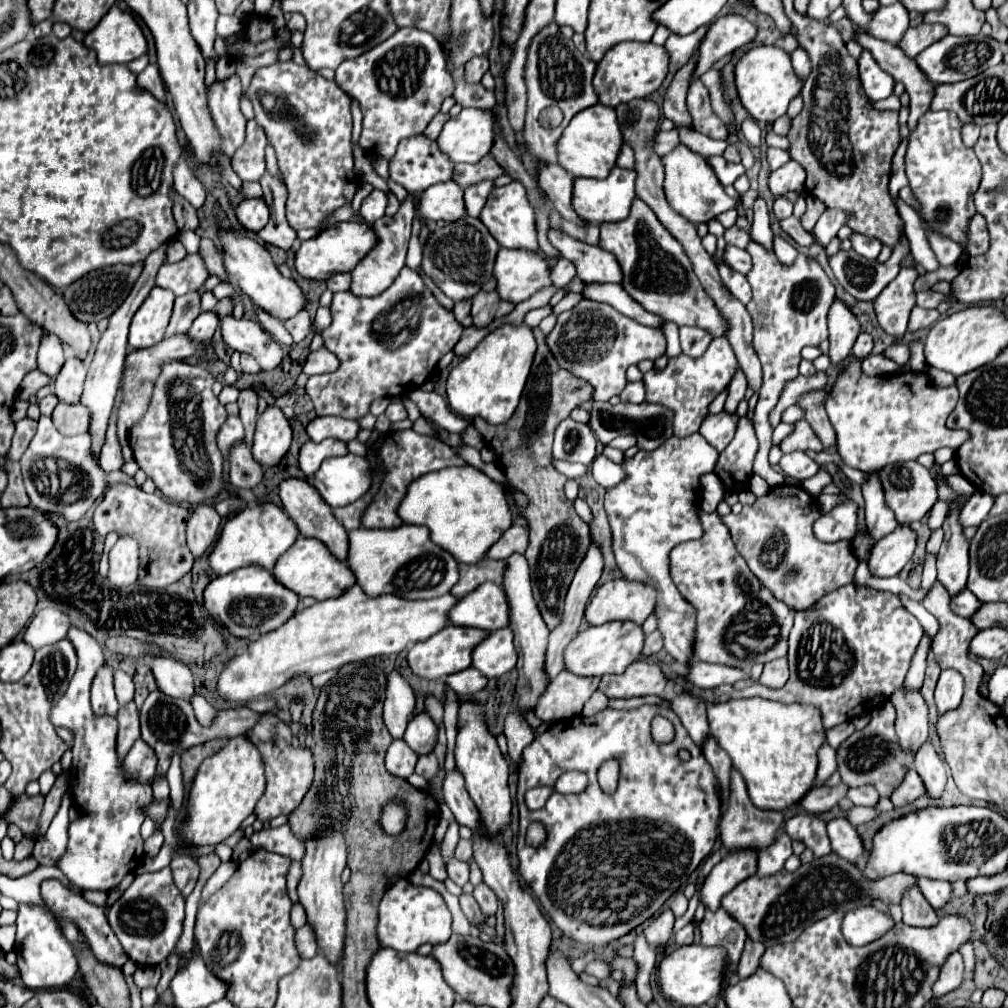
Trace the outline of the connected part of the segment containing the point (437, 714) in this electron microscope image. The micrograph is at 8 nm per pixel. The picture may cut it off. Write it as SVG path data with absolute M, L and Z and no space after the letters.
M427 695L425 705L430 715L432 715L435 723L439 726L442 722L444 714L443 704L434 696Z

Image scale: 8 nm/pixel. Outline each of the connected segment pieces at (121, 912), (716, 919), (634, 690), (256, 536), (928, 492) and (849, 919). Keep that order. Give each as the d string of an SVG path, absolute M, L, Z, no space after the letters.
M164 867L156 873L144 873L124 891L124 895L108 909L108 923L122 943L126 955L138 965L158 965L166 961L182 935L186 897L172 879L172 869Z
M718 909L716 913L706 911L704 921L700 923L700 931L702 931L700 945L726 949L726 967L722 977L722 989L726 989L740 961L740 953L746 943L746 933L742 925L738 925L724 909Z
M634 661L622 675L604 675L598 691L602 691L608 699L628 699L640 695L662 695L664 685L666 679L656 663Z
M260 503L256 507L246 507L238 515L230 517L224 523L222 535L210 553L210 567L218 575L232 573L238 567L248 567L248 565L260 565L268 571L274 569L278 557L294 545L296 537L300 535L296 523L286 515L286 511L274 503Z
M906 461L906 463L886 465L880 471L880 483L882 483L882 489L884 489L886 505L894 511L896 521L900 525L920 521L932 509L932 505L938 501L934 475L928 469L924 469L918 461Z
M866 905L862 909L846 913L842 923L842 933L850 945L860 947L886 935L890 929L894 929L894 925L896 921L890 915L878 911L872 905Z

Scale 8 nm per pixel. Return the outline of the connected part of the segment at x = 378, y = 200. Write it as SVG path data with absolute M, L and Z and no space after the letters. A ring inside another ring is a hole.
M374 189L374 191L372 191L372 193L370 193L370 195L362 201L362 207L360 207L360 217L362 217L368 225L372 225L376 219L384 217L386 203L388 203L386 193L384 193L384 191Z

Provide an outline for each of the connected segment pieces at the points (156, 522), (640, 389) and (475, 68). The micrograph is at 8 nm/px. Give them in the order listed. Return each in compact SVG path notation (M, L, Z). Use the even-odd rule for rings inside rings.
M112 483L104 499L96 505L94 527L100 537L118 533L118 537L134 537L140 551L138 583L148 589L164 589L192 571L194 557L186 545L186 521L190 509L170 503L158 495L148 495L128 483Z
M628 383L620 393L620 401L624 403L642 403L644 401L644 383Z
M474 57L466 65L466 81L478 81L480 83L480 79L486 71L488 71L488 57Z

